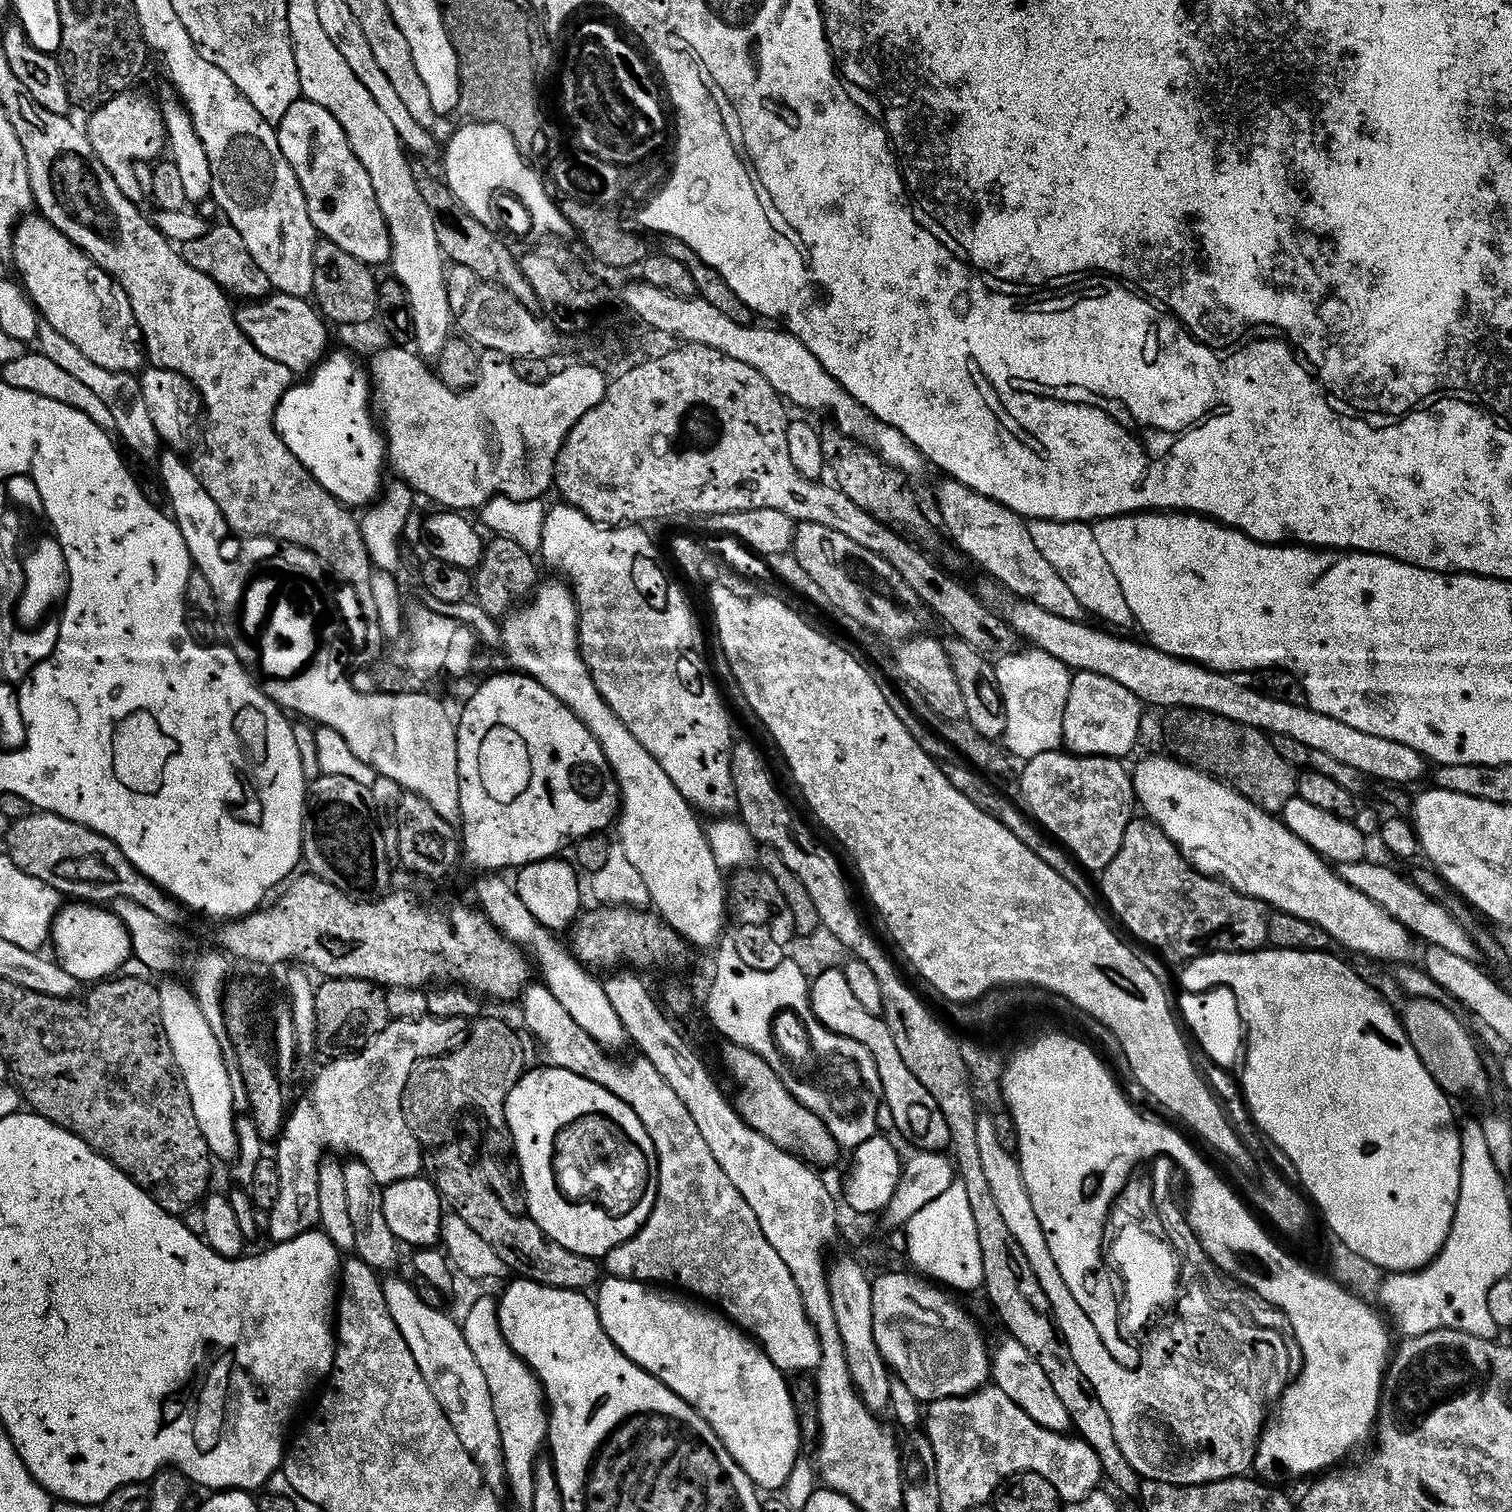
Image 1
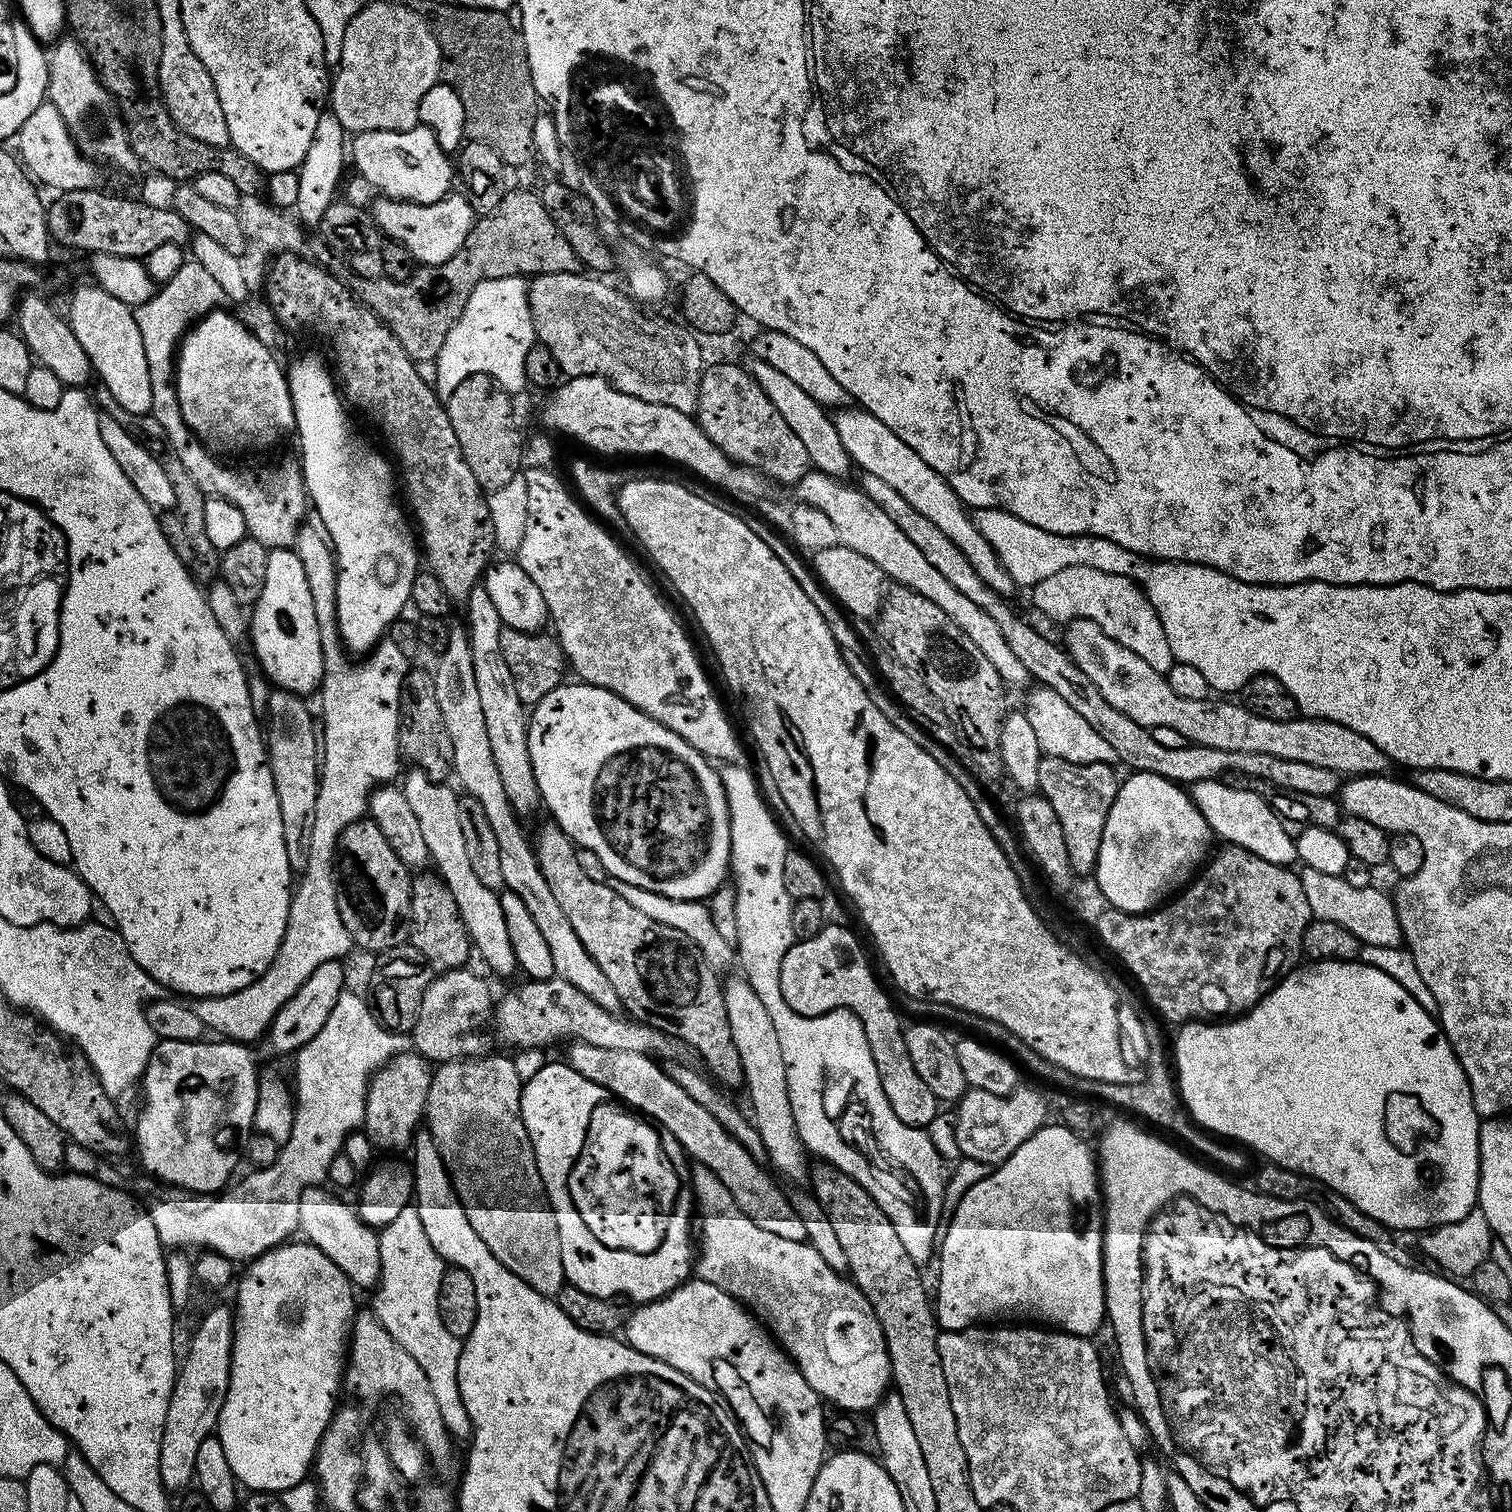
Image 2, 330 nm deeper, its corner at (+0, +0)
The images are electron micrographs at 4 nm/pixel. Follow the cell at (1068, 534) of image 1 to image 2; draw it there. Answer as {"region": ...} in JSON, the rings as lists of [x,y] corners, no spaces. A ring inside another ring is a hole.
{"region":[[[1066,566],[1066,570],[1058,570],[1058,574],[1050,574],[1050,578],[1042,578],[1042,582],[1031,585],[1030,592],[1033,606],[1050,619],[1061,622],[1092,619],[1114,641],[1144,656],[1155,670],[1167,674],[1172,668],[1174,657],[1170,642],[1166,642],[1166,630],[1162,630],[1162,622],[1144,595],[1144,589],[1130,578],[1106,574],[1090,566]]]}

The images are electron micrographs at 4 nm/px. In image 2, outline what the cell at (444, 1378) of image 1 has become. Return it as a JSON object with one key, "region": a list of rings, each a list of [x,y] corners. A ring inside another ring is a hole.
{"region":[[[323,1187],[308,1188],[300,1199],[300,1226],[303,1239],[314,1244],[326,1258],[336,1263],[357,1289],[377,1287],[380,1278],[380,1237],[377,1229],[365,1224],[355,1207],[324,1193]]]}

